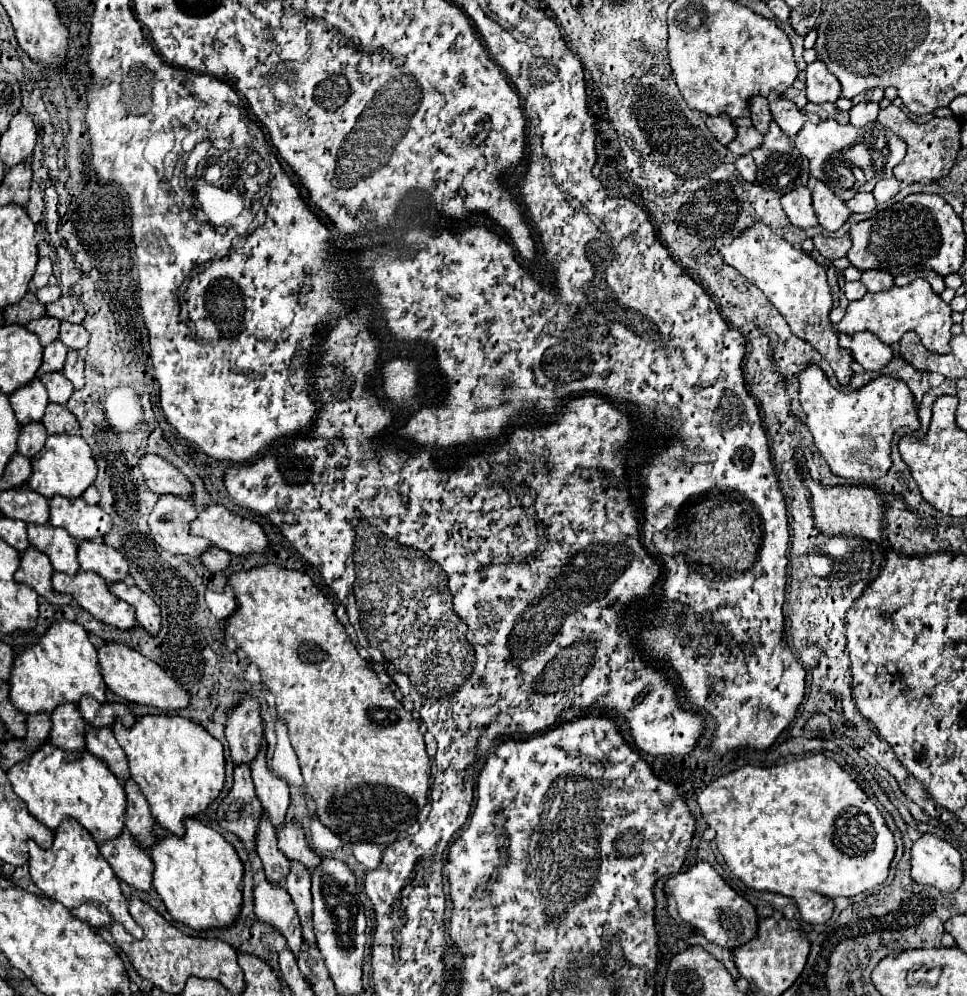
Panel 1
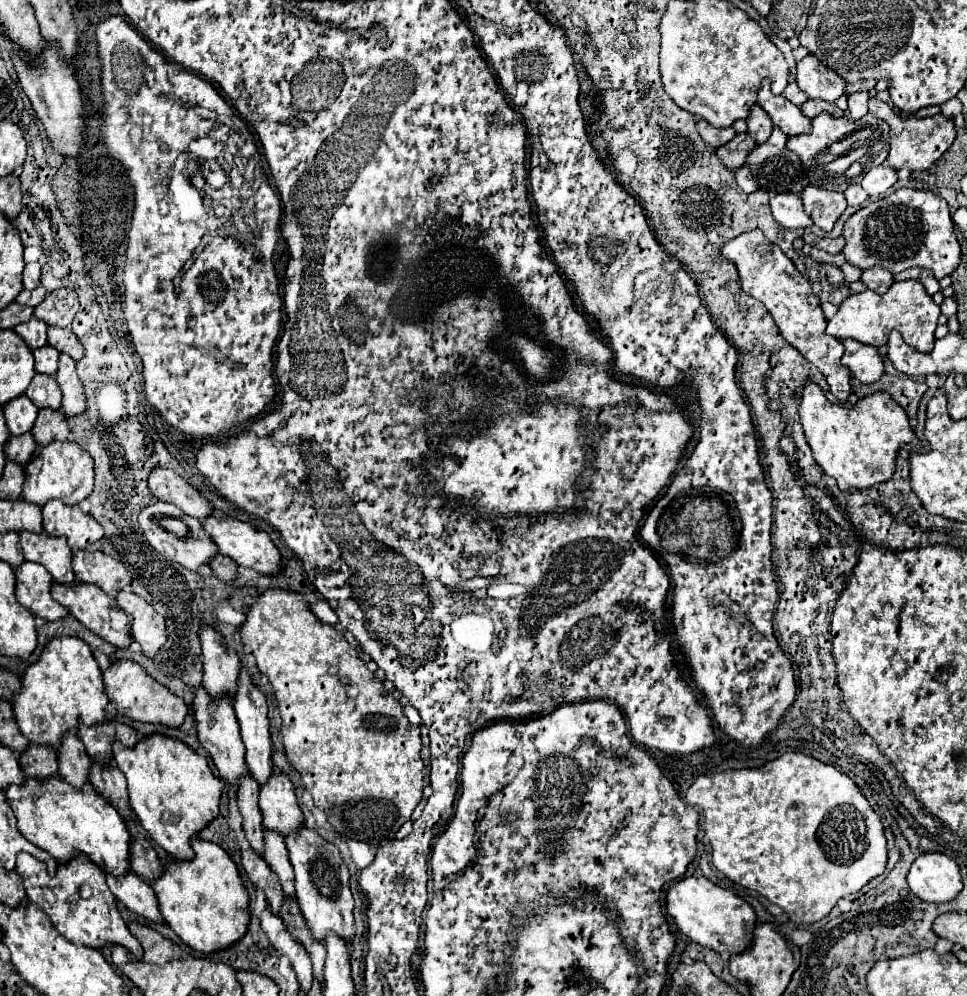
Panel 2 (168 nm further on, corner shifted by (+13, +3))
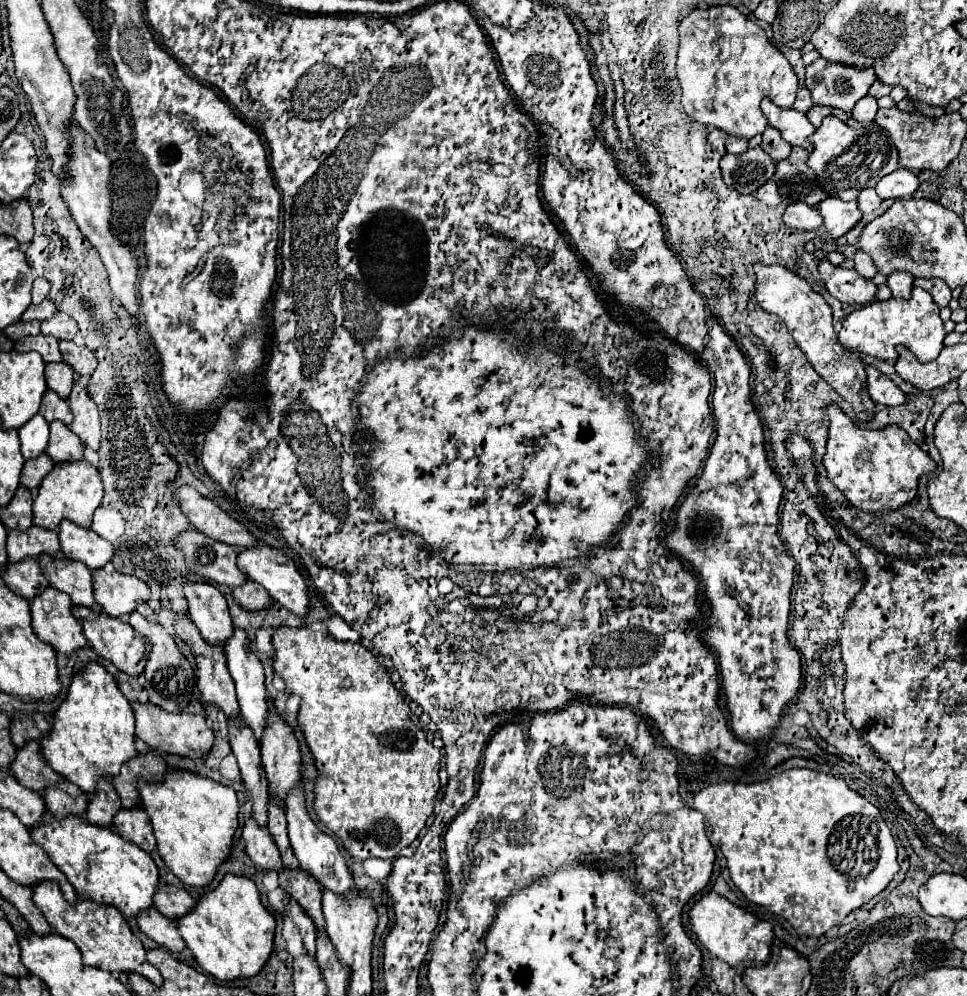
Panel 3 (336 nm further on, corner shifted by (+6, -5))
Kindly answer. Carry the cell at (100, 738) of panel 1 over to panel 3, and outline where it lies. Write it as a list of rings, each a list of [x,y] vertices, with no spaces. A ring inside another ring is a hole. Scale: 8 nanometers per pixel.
[[[133,806],[129,810],[119,808],[119,812],[113,818],[113,828],[127,840],[141,846],[145,852],[151,852],[155,848],[151,822],[147,818],[147,812],[141,806]]]

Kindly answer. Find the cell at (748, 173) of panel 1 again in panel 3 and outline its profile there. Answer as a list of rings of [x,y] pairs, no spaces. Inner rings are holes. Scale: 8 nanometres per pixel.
[[[773,180],[765,182],[763,186],[759,186],[759,190],[755,190],[755,198],[765,202],[767,206],[777,206],[781,202],[781,196],[777,192],[777,184]]]

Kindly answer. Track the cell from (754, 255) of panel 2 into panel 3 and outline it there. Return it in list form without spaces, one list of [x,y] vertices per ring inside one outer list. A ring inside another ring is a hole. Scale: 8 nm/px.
[[[757,262],[753,268],[755,268],[755,274],[757,274],[755,296],[757,296],[759,306],[763,310],[779,316],[785,322],[789,334],[793,336],[797,346],[803,350],[803,354],[807,356],[811,366],[821,374],[821,378],[831,388],[835,388],[841,394],[843,400],[847,400],[853,406],[853,410],[855,410],[855,414],[861,422],[869,422],[869,418],[873,416],[875,404],[865,390],[863,362],[855,360],[853,354],[843,344],[839,344],[837,334],[835,334],[833,324],[831,324],[831,320],[833,320],[831,306],[825,302],[825,298],[821,294],[817,294],[807,284],[807,280],[789,272],[785,266],[779,266],[779,264],[767,266],[763,262]]]

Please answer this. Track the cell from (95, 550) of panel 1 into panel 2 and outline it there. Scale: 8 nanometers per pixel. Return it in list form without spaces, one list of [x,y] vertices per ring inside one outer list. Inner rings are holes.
[[[80,550],[80,552],[76,552],[72,566],[74,566],[76,578],[80,582],[96,584],[106,594],[116,596],[120,590],[124,590],[124,586],[128,586],[132,582],[130,570],[122,562],[110,558],[104,552]]]

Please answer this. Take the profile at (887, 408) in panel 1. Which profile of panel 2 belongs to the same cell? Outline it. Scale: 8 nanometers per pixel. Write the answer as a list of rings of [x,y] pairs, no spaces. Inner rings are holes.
[[[808,382],[802,390],[800,424],[814,460],[824,474],[836,478],[840,490],[866,490],[888,482],[896,472],[896,456],[902,444],[914,444],[918,438],[908,424],[908,416],[888,394],[872,394],[854,408],[832,404],[816,386]]]

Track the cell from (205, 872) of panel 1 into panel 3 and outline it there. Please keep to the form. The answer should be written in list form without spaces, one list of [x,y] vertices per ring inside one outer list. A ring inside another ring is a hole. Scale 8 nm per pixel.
[[[225,874],[219,886],[205,892],[187,914],[177,918],[177,928],[197,964],[219,980],[253,976],[267,962],[273,948],[275,918],[261,904],[257,886],[245,876]]]

